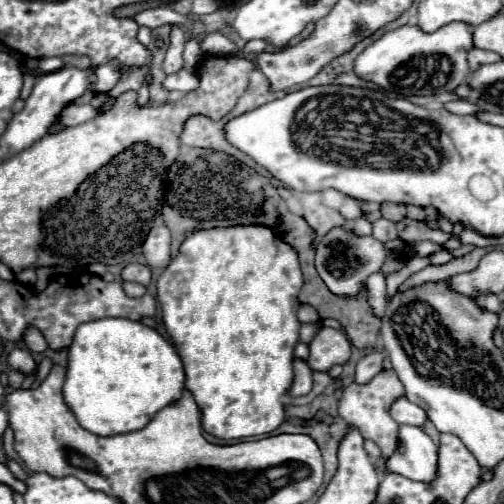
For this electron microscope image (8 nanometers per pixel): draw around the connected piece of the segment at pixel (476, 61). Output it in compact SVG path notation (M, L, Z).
M471 49L469 51L469 67L473 71L477 71L481 65L487 65L487 63L495 63L501 59L501 55L493 53L493 51L483 51L483 49Z

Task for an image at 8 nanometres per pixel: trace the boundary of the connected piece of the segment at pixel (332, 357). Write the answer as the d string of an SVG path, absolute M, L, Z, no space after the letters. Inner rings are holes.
M321 327L309 343L307 365L313 371L329 371L333 365L343 365L351 355L351 343L341 329Z

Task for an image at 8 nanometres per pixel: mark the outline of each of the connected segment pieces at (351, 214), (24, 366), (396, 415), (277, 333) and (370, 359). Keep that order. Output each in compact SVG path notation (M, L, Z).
M347 199L339 211L341 211L341 215L343 215L345 219L357 219L357 217L363 215L361 203L359 203L357 199Z
M15 347L11 353L9 353L9 365L15 369L15 371L21 371L21 373L25 373L25 375L31 375L31 373L35 373L35 369L37 369L37 363L35 363L35 359L33 359L33 355L29 353L29 349L25 349L25 347Z
M399 397L395 399L395 403L391 403L389 407L389 415L399 423L399 425L417 425L417 427L423 427L427 415L425 411L411 403L407 397Z
M215 227L211 231L195 231L191 233L185 241L183 247L179 247L179 255L175 259L171 259L171 263L167 265L167 269L161 273L159 281L157 281L156 300L161 311L162 321L165 323L165 329L175 345L175 349L179 351L183 365L185 365L185 387L193 393L199 409L201 409L201 423L203 429L223 437L223 439L245 439L245 437L263 437L269 435L273 429L277 429L285 417L283 411L283 403L281 397L287 393L291 381L293 381L293 347L299 341L299 321L297 321L297 309L299 309L299 289L303 285L303 277L301 277L301 267L299 267L299 259L297 259L297 251L289 245L283 243L283 239L279 239L275 235L275 231L271 231L271 227Z
M373 351L373 355L363 357L357 363L357 373L355 373L355 381L357 383L367 383L369 379L373 379L381 369L383 369L383 351Z

